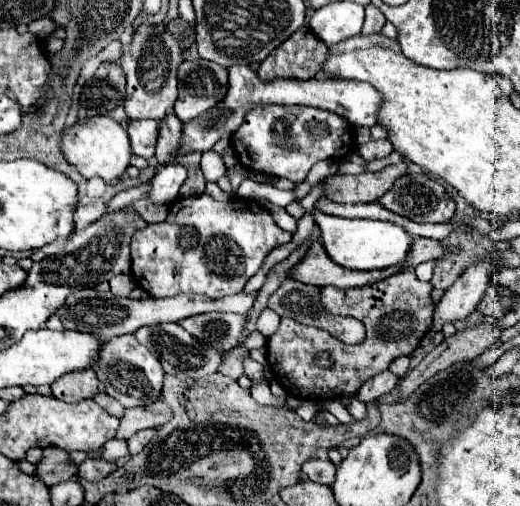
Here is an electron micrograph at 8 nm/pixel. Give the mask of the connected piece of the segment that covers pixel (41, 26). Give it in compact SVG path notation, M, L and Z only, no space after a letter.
M41 18L28 25L29 31L34 35L37 35L41 40L46 39L55 28L55 22L49 18Z

